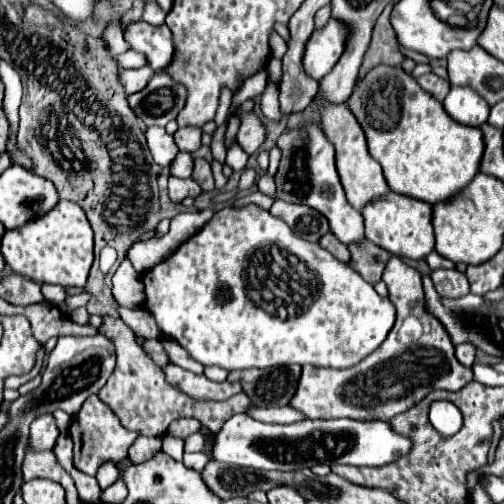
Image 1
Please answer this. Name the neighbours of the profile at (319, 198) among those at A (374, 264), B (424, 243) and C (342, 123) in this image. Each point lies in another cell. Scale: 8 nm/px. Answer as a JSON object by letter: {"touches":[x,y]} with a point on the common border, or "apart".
{"A":{"touches":[355,241]},"B":{"touches":[363,224]},"C":{"touches":[337,170]}}

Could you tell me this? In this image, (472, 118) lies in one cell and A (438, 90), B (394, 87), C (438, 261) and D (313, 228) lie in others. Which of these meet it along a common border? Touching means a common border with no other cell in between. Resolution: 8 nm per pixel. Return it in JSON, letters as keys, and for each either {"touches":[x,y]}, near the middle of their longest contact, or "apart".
{"A":{"touches":[447,94]},"B":{"touches":[456,120]},"C":"apart","D":"apart"}

